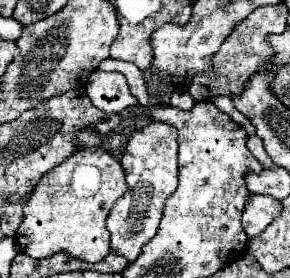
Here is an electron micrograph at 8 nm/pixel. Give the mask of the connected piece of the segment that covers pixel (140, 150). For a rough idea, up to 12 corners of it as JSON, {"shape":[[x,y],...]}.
{"shape":[[133,132],[121,156],[131,190],[107,216],[111,250],[133,262],[177,188],[177,132]]}

